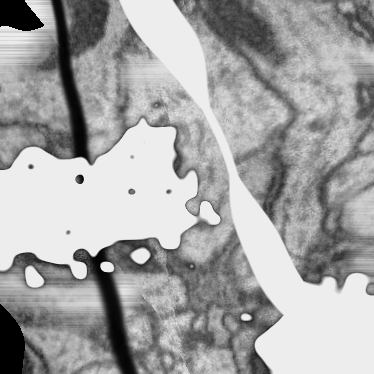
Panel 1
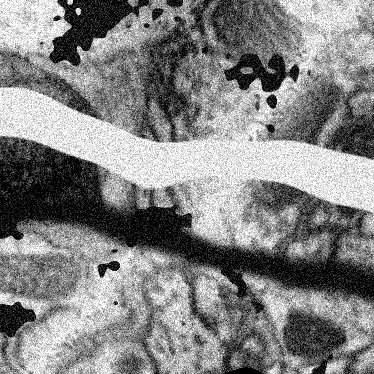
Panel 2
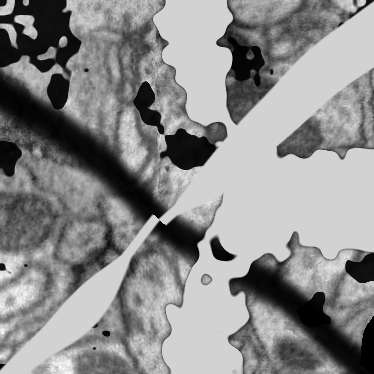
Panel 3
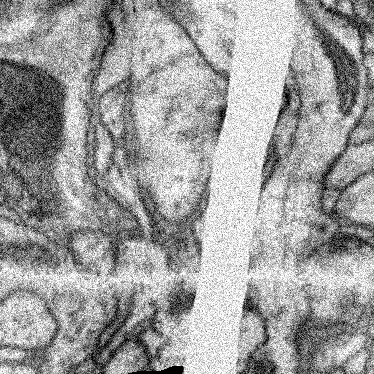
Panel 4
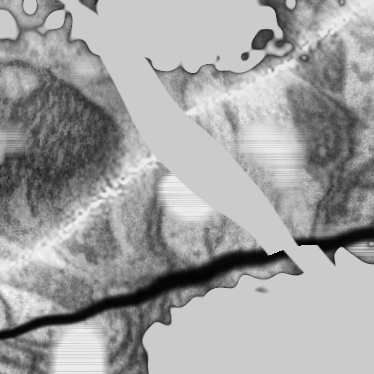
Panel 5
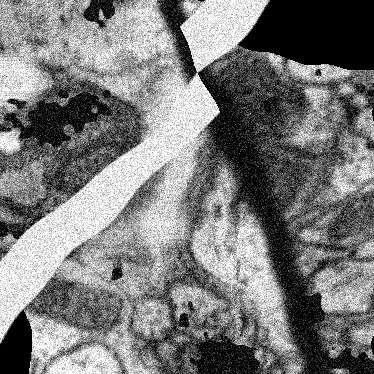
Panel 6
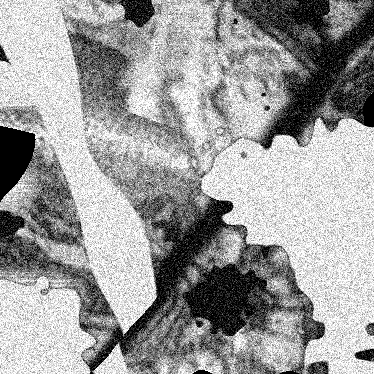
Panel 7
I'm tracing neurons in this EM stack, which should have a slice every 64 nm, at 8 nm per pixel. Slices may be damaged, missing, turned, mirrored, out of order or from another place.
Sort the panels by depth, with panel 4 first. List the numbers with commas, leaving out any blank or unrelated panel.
4, 1, 7, 5, 6, 2, 3

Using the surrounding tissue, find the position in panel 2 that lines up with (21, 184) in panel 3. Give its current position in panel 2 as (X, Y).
(32, 250)

